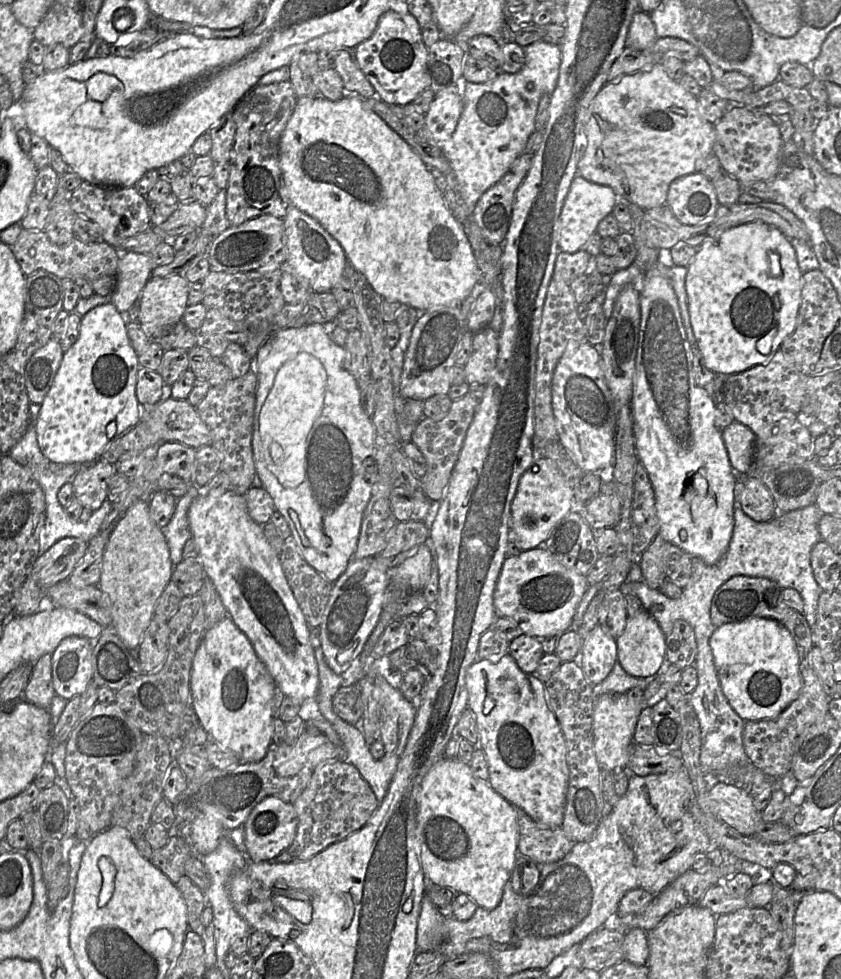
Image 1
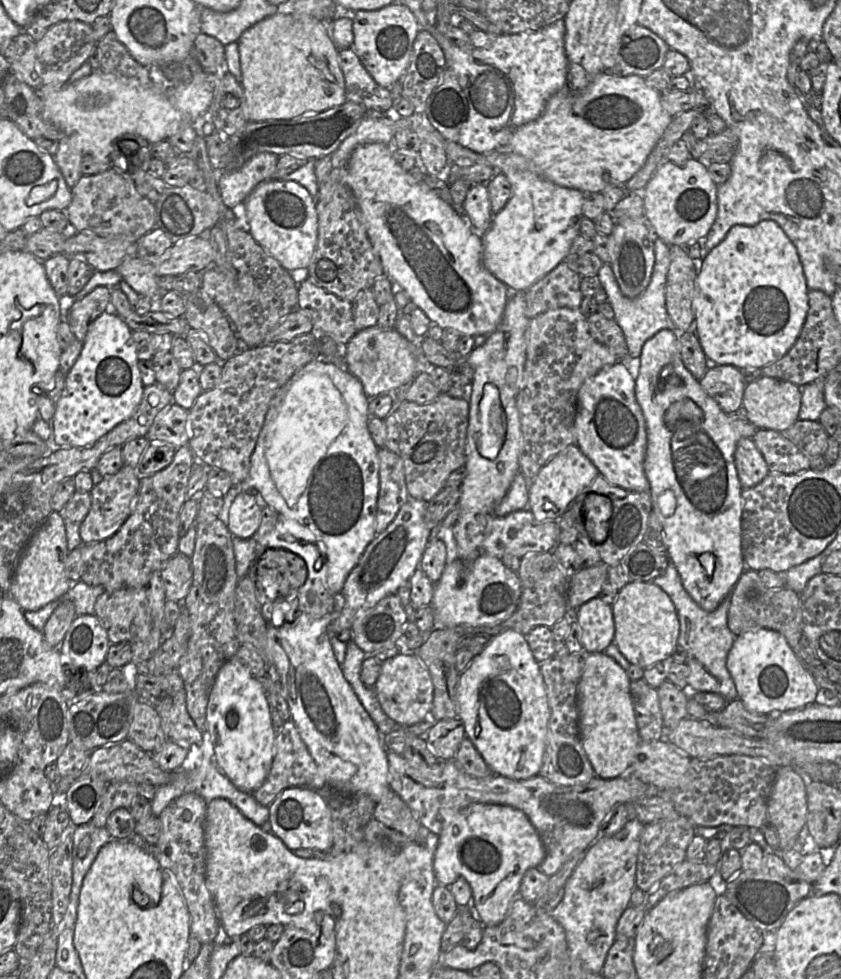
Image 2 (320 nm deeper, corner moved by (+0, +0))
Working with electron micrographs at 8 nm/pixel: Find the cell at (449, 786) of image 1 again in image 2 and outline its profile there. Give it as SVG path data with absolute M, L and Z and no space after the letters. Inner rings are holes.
M474 803L463 809L442 809L442 831L437 837L434 855L434 874L438 885L449 887L458 878L464 878L472 890L472 908L484 927L500 924L518 897L525 872L538 868L545 858L545 849L535 827L522 811L508 805Z

